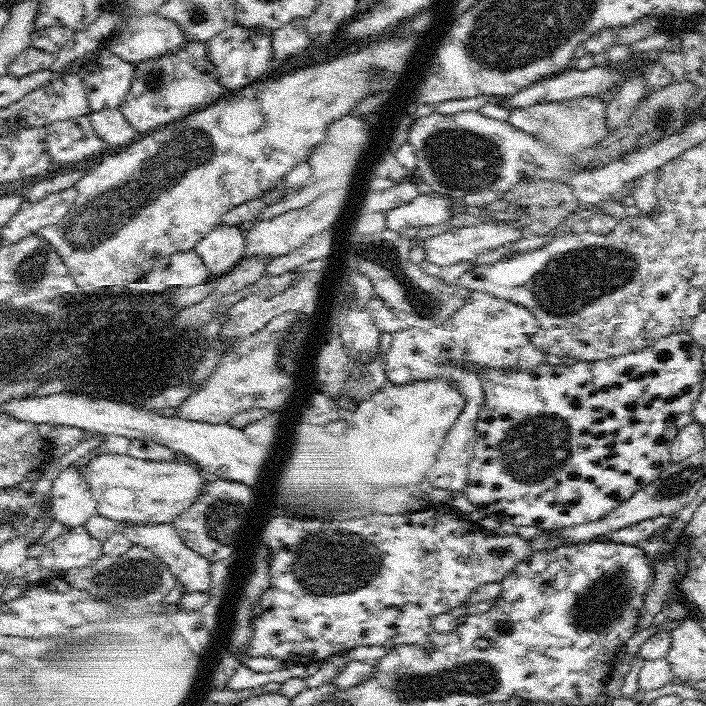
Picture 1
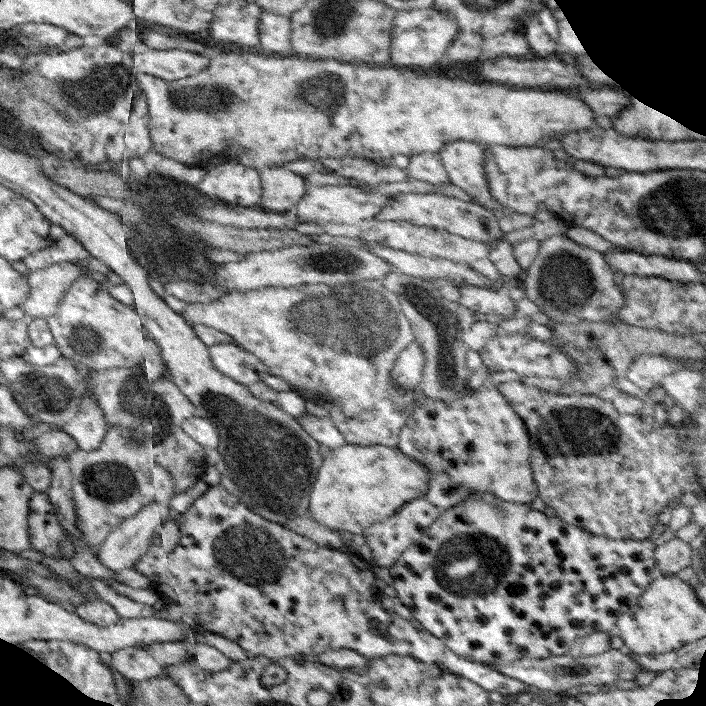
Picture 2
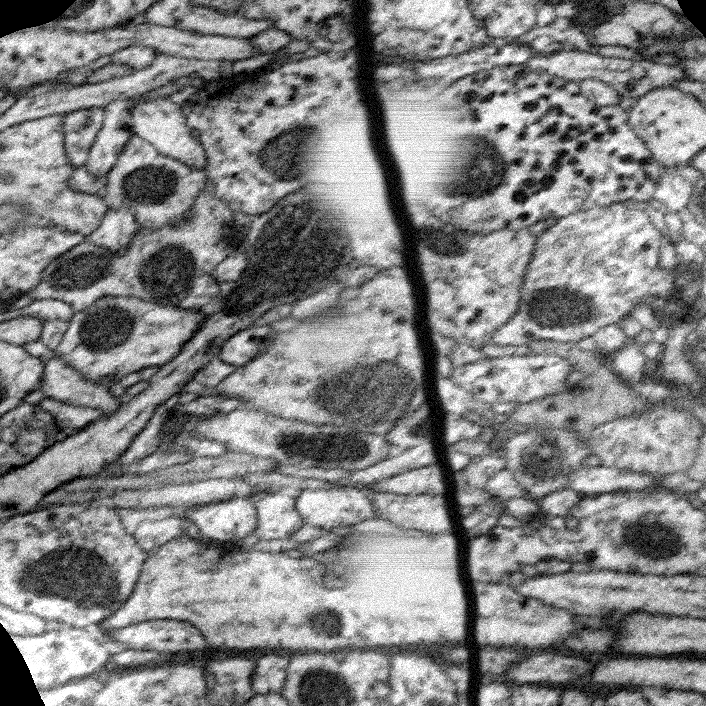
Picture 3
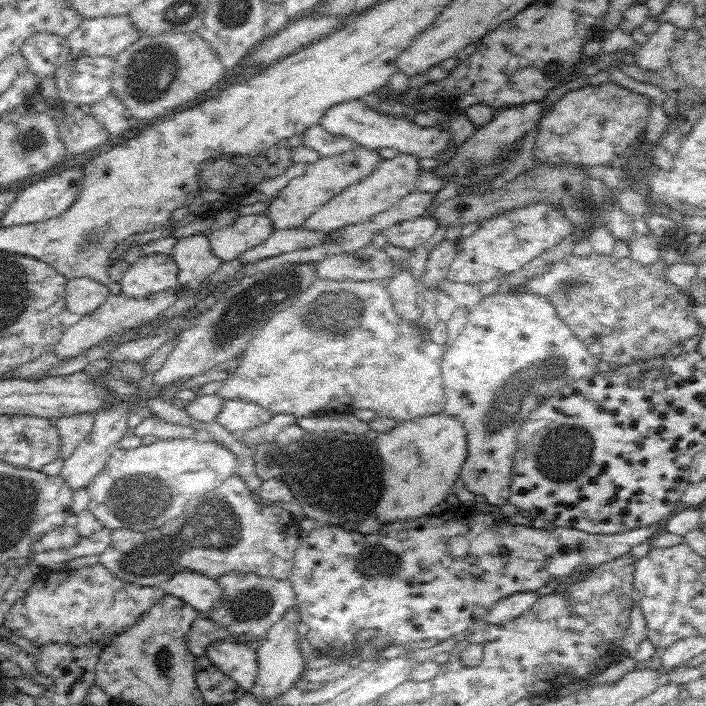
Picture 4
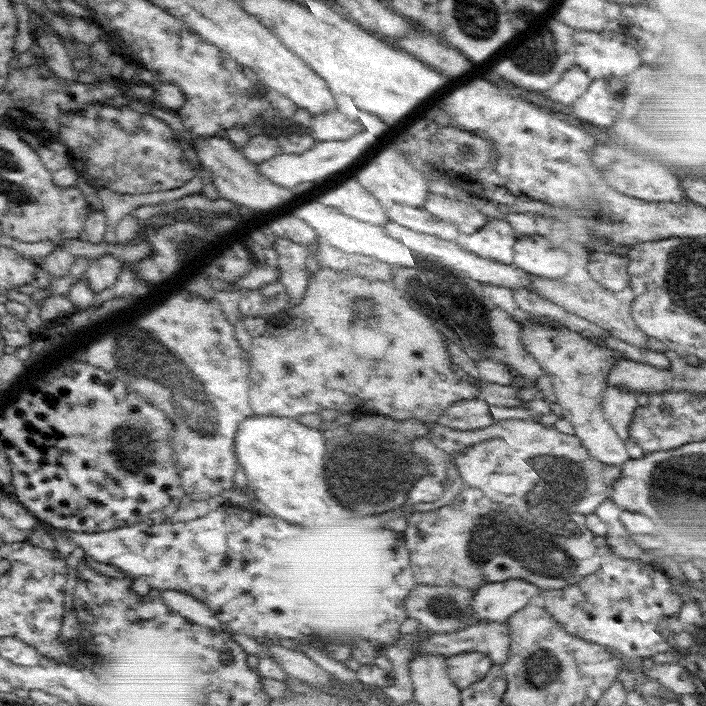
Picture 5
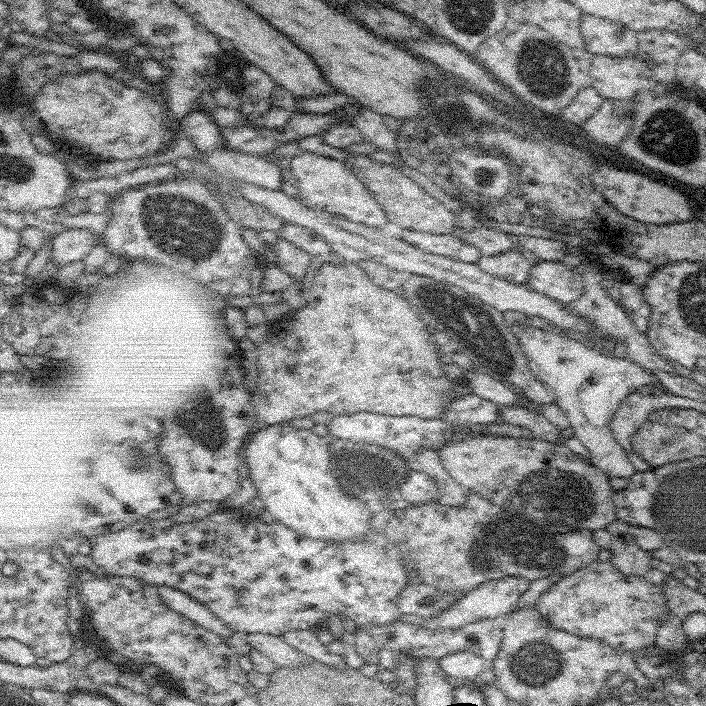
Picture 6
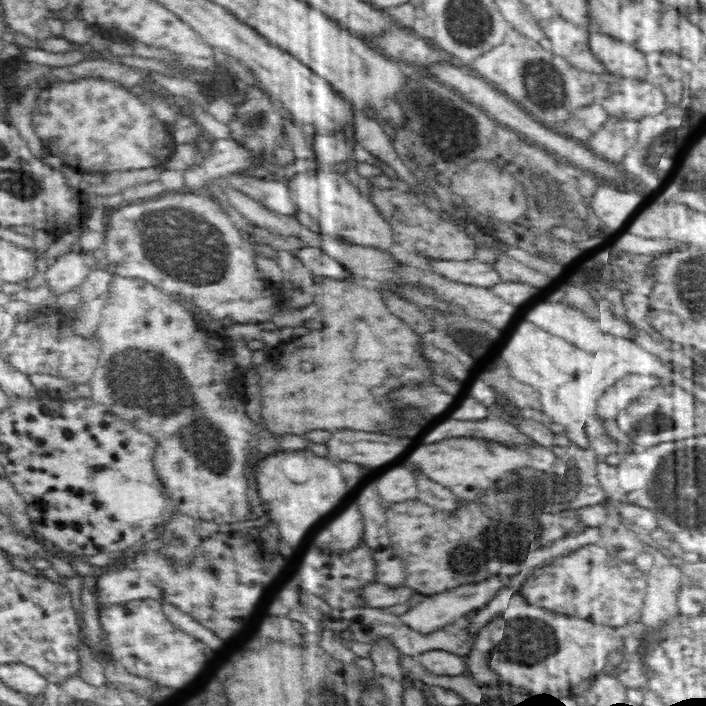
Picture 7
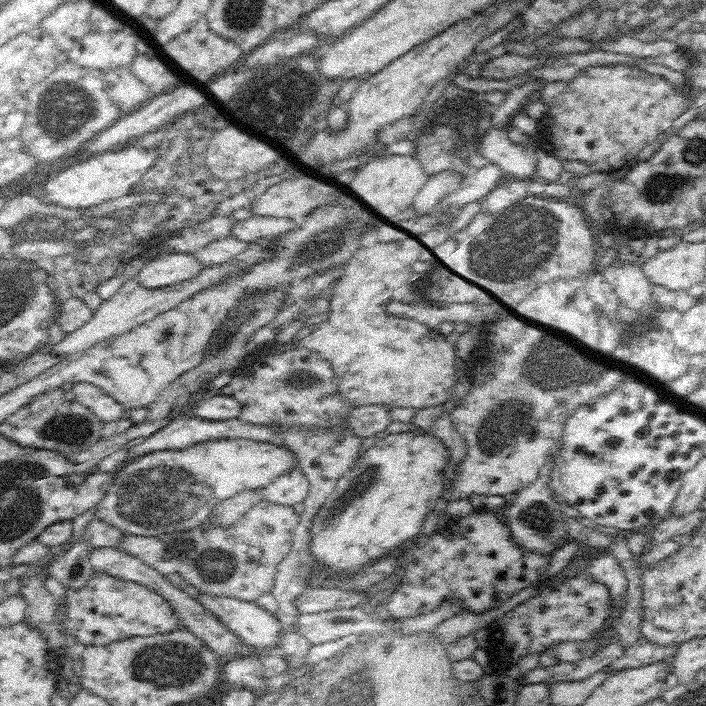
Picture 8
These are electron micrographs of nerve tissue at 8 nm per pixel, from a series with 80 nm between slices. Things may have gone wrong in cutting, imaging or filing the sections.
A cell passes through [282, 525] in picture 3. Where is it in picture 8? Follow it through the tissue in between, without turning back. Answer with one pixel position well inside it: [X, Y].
[224, 250]

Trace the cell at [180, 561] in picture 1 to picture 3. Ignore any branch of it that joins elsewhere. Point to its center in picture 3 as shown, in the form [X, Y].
[115, 231]

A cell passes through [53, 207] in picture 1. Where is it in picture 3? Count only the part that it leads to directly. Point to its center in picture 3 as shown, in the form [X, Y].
[167, 635]

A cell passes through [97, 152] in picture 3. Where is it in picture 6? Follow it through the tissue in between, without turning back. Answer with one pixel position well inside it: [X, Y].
[466, 665]

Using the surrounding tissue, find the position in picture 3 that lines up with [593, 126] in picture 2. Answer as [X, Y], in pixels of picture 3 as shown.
[556, 614]

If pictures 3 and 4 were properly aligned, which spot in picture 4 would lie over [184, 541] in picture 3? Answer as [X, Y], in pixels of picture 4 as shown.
[103, 274]

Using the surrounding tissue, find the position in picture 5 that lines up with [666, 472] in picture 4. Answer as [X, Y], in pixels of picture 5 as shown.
[33, 466]

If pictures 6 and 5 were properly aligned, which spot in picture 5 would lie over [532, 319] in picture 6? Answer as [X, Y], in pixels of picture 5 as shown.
[518, 298]

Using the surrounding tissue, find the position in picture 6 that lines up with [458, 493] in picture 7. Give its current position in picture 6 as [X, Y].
[475, 494]

